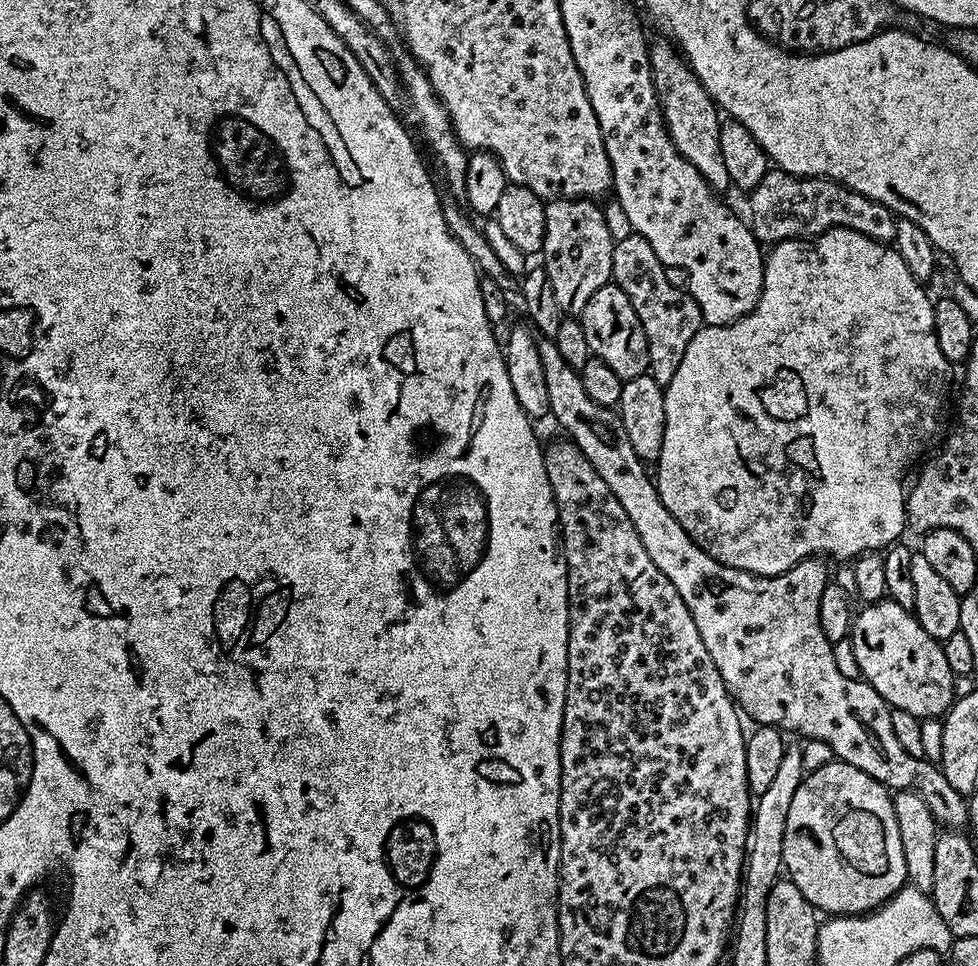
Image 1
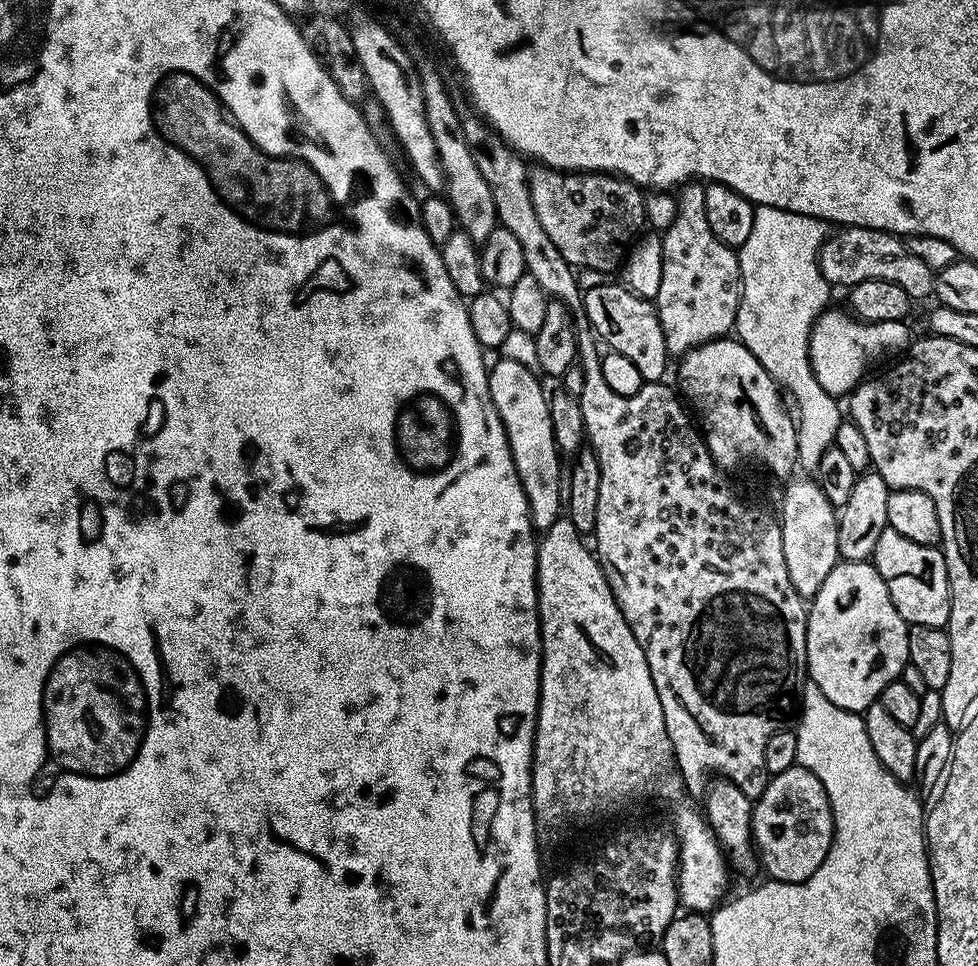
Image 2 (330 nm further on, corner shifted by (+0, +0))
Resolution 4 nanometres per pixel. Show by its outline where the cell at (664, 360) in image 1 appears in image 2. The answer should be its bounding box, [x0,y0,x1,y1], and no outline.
[582,282,670,382]

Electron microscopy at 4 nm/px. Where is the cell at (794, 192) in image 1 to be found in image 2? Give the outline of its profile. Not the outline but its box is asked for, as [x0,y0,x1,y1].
[820,226,934,302]

